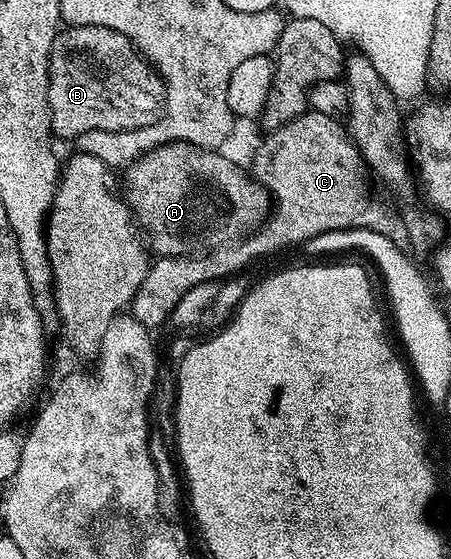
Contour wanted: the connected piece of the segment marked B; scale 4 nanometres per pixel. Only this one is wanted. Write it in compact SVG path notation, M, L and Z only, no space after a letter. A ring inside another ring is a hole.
M84 25L83 27L67 26L59 30L54 39L54 44L50 50L50 84L48 85L48 101L50 102L50 116L52 117L52 132L59 140L74 139L80 133L89 131L135 131L141 127L152 125L160 121L166 114L166 86L164 81L158 76L157 71L151 67L150 62L144 58L137 49L124 37L124 33L116 33L107 27L97 27L96 25Z

